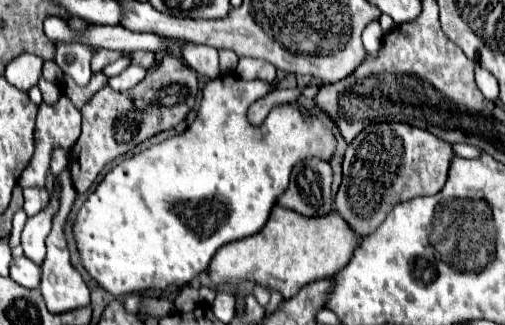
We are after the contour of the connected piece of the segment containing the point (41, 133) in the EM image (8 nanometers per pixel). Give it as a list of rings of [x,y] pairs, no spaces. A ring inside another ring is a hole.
[[[61,96],[57,104],[49,106],[49,104],[41,104],[39,106],[39,114],[37,114],[37,128],[35,128],[35,154],[31,158],[31,162],[25,166],[21,178],[19,178],[19,186],[21,188],[29,188],[29,186],[45,186],[45,174],[49,170],[49,158],[53,148],[61,146],[65,150],[71,150],[71,146],[77,142],[81,134],[81,112],[71,104],[71,100],[67,96]]]

